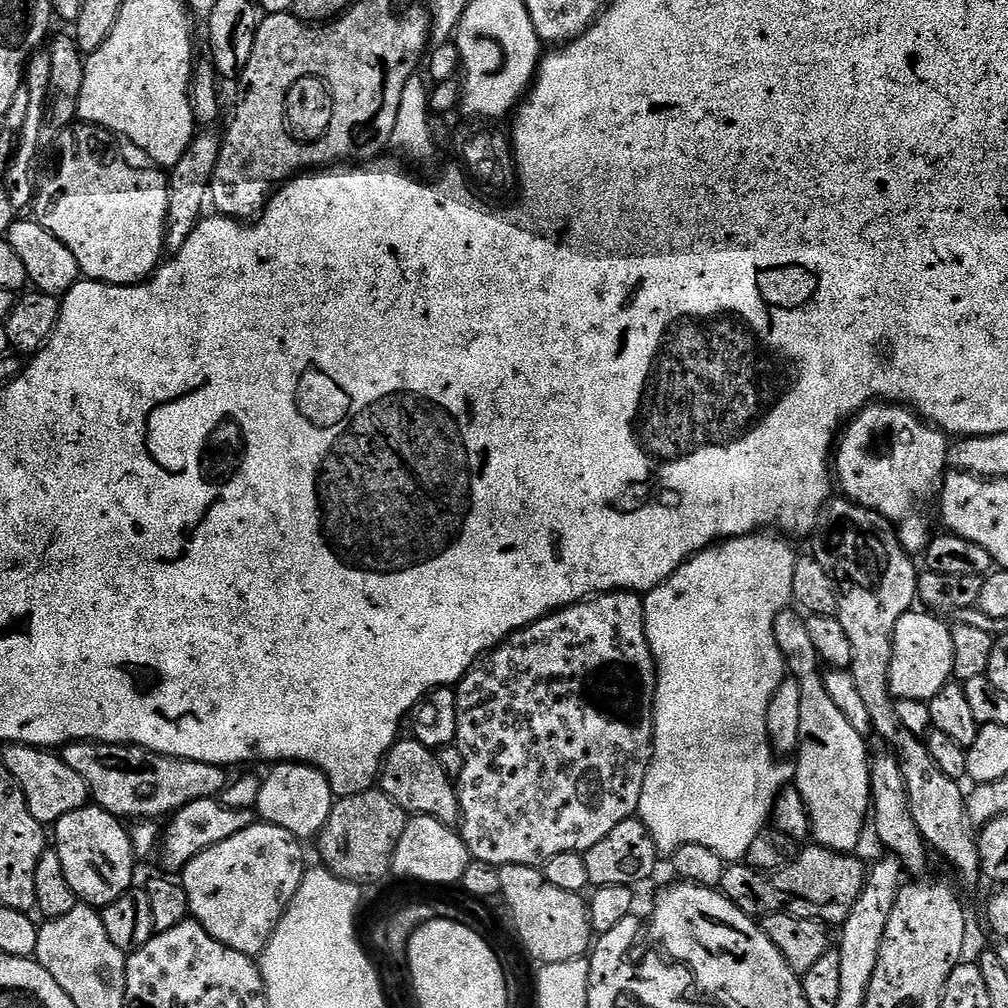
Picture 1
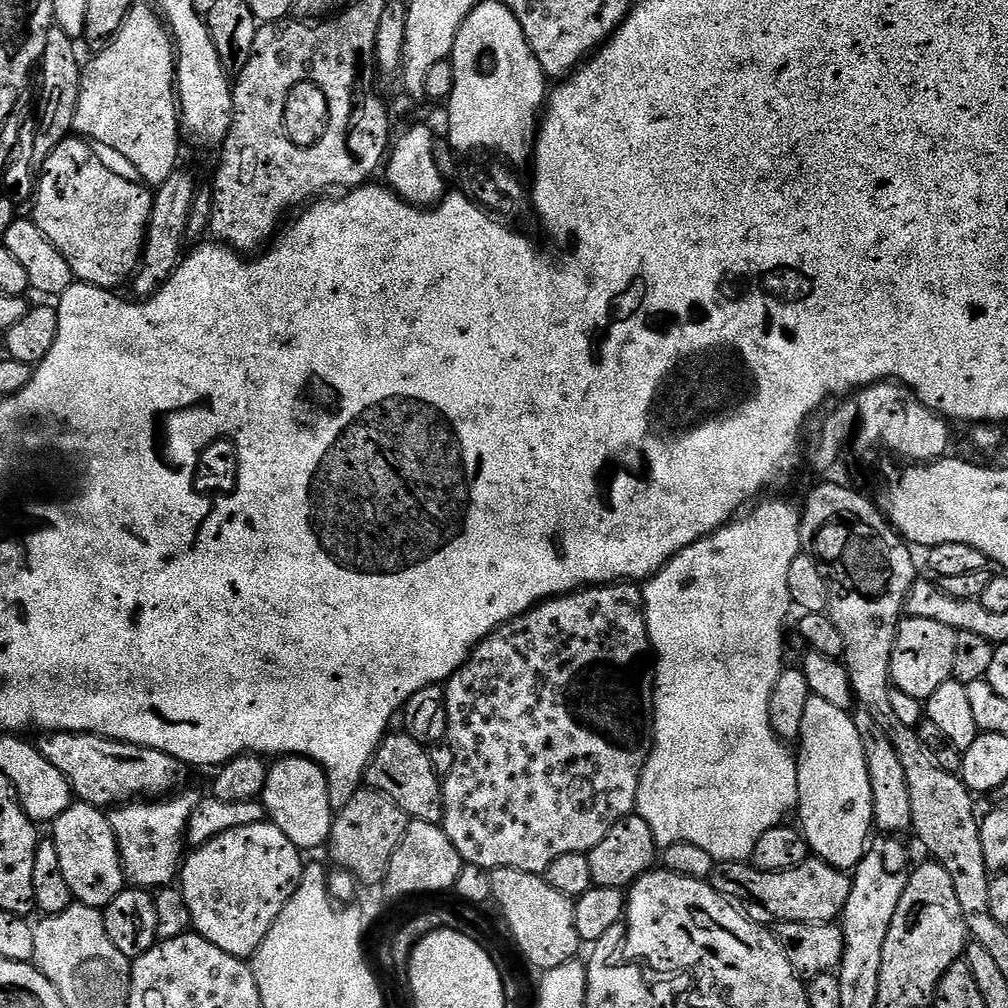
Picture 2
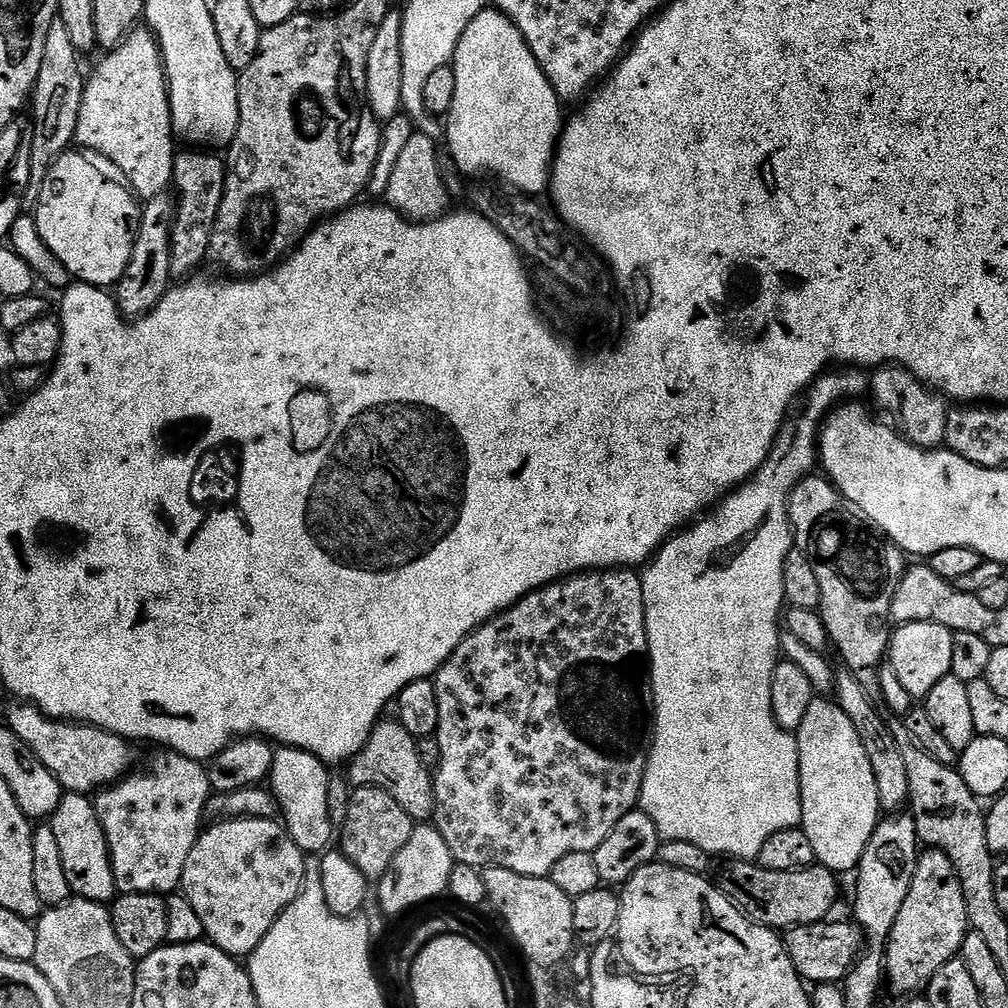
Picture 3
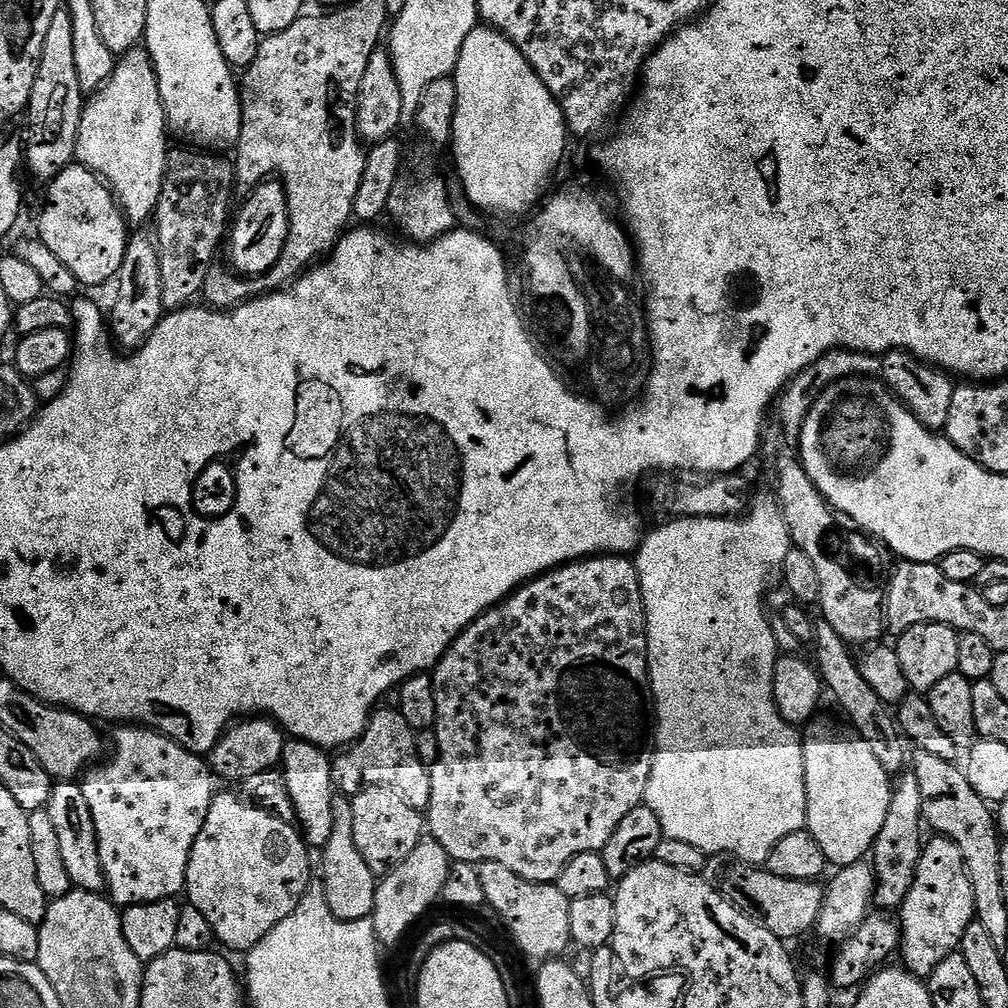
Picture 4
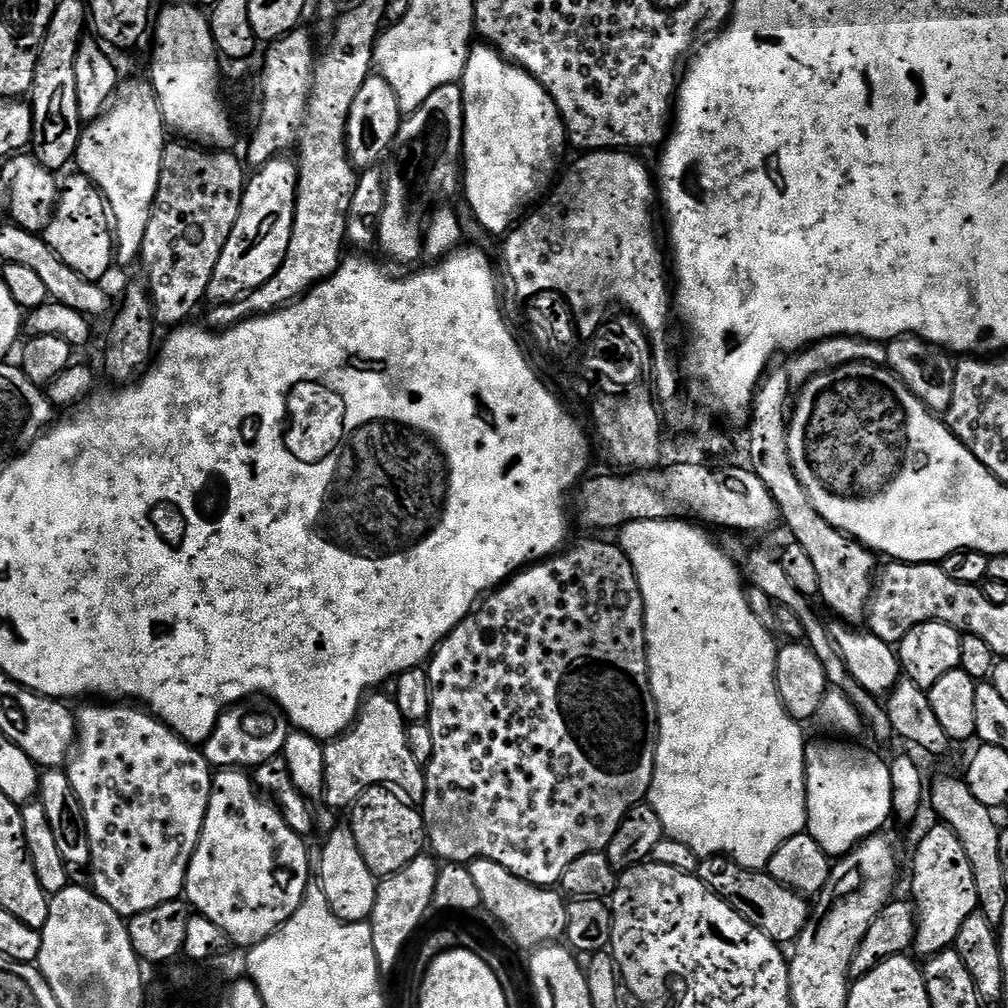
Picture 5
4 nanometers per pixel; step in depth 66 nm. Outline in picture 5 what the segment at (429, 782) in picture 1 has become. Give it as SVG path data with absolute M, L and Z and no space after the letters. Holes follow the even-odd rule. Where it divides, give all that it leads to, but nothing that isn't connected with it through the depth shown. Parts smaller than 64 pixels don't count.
M372 694L360 706L356 721L342 736L324 744L323 803L329 809L351 809L357 798L370 786L388 784L402 790L413 802L424 799L424 768L414 762L408 745L408 724L391 695Z

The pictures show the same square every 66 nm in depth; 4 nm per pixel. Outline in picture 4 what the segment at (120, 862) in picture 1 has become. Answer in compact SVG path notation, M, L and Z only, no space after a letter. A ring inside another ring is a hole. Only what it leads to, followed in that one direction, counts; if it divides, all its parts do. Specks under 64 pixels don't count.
M76 782L53 783L47 809L50 823L58 833L58 846L62 849L62 858L66 861L66 870L73 885L82 892L105 891L102 858L98 854L98 838L94 830L94 818L90 806L86 806L86 794L82 794L80 784Z

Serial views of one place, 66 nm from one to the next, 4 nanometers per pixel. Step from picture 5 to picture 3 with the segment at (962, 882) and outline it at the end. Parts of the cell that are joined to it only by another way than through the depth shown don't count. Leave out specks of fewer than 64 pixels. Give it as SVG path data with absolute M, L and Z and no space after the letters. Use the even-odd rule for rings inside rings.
M928 848L921 851L916 869L914 870L914 882L910 882L910 894L906 894L906 902L902 902L902 910L898 913L898 922L894 922L894 930L888 939L888 946L884 949L884 966L886 969L886 980L896 992L908 992L904 994L920 994L928 987L928 983L934 978L934 974L938 974L938 970L942 970L942 966L946 966L946 962L957 959L960 955L960 947L962 942L968 936L970 929L968 926L968 915L966 914L966 898L962 894L962 882L958 878L958 874L954 870L954 862L950 862L950 858L944 852L938 851L936 848Z

